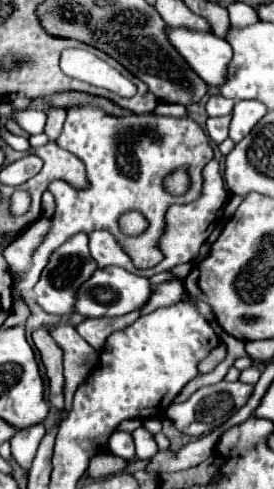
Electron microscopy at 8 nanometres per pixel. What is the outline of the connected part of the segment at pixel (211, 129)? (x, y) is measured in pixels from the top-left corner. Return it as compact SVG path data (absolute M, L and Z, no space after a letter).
M220 116L220 118L208 118L206 122L206 132L212 138L212 142L220 144L222 140L228 138L228 126L230 126L230 116Z

